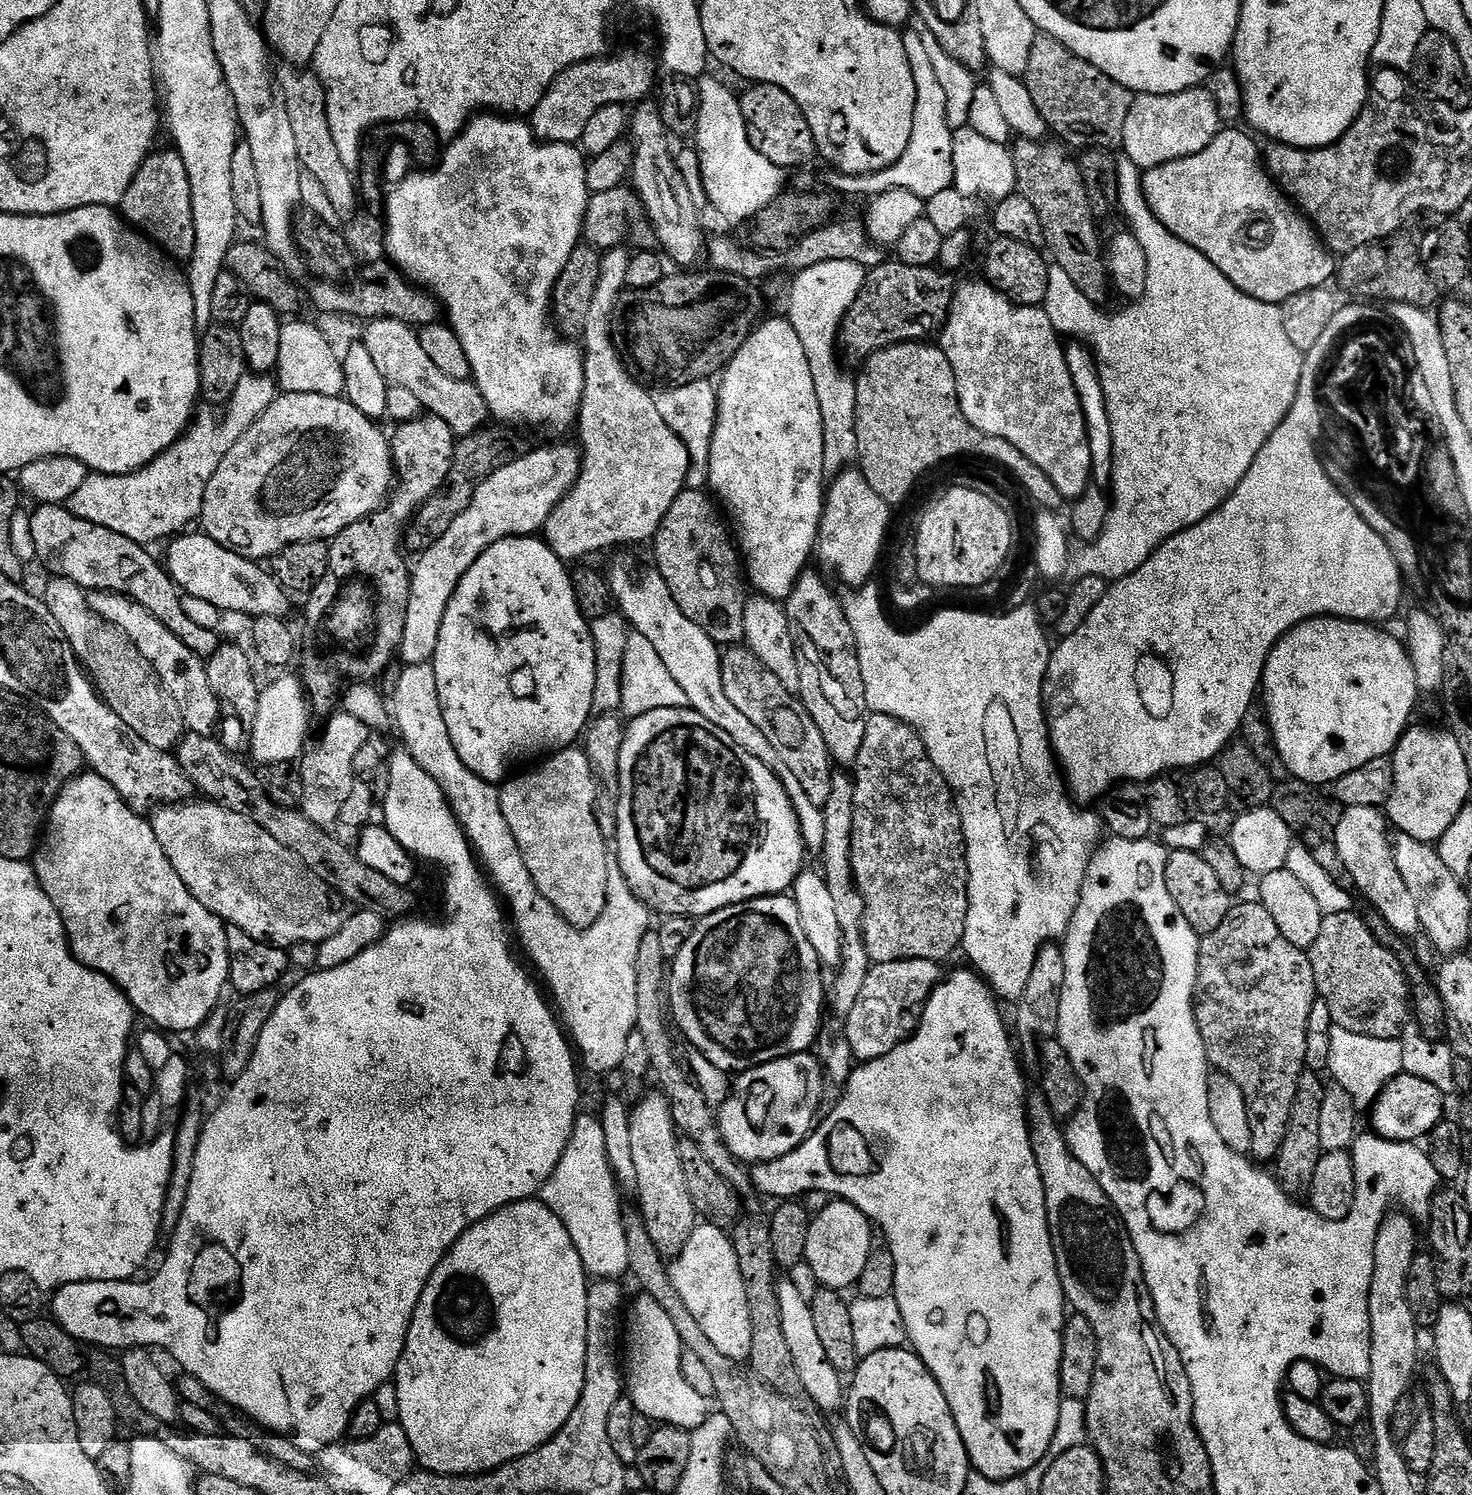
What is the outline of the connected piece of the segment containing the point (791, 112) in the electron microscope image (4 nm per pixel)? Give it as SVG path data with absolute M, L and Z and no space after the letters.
M753 83L745 88L748 89L744 93L741 91L738 99L754 150L758 150L762 158L770 158L774 166L785 170L800 170L805 167L803 164L810 163L812 159L815 161L818 156L816 139L810 130L810 122L806 114L802 114L798 102L794 102L794 98L786 94L786 90L773 84Z

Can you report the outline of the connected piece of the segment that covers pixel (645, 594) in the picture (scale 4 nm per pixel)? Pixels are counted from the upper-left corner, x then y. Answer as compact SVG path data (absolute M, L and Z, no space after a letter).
M616 564L612 572L607 573L607 577L608 584L612 587L615 607L635 632L642 634L642 638L648 639L649 642L654 642L658 658L662 658L662 663L665 664L666 670L670 670L674 682L678 682L678 686L682 686L686 693L688 707L702 714L706 722L714 722L714 726L726 730L726 734L730 734L730 738L734 738L734 742L738 742L742 750L754 754L754 758L758 758L780 779L798 814L805 849L809 853L823 853L826 842L826 818L823 807L810 802L806 790L802 790L802 782L798 782L798 778L794 778L794 773L786 767L786 762L778 758L778 750L770 746L766 734L762 734L762 730L758 730L758 726L754 726L754 722L750 722L750 718L746 718L746 714L742 714L742 710L738 710L738 706L734 706L734 702L726 698L726 686L722 680L722 652L712 641L710 634L706 634L706 630L701 630L699 626L694 626L694 622L690 622L690 618L686 618L686 614L678 610L678 602L674 602L670 586L666 586L660 572L649 570L639 576L638 573L631 572L626 565Z

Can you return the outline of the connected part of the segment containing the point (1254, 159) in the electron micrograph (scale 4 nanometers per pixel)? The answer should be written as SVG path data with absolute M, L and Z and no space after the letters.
M1225 127L1216 135L1214 142L1198 154L1147 169L1143 173L1144 193L1150 210L1158 222L1170 230L1170 234L1206 254L1206 258L1210 258L1210 262L1214 262L1214 266L1218 266L1218 270L1222 270L1222 274L1226 274L1238 290L1250 294L1250 298L1281 305L1286 298L1302 294L1302 290L1325 287L1328 279L1331 276L1333 279L1338 272L1333 253L1329 252L1308 217L1277 188L1275 180L1268 175L1261 145L1256 145L1246 133L1235 132L1232 128L1235 127Z

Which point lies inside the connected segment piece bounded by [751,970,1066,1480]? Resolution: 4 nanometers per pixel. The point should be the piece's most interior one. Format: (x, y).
(931, 1142)

